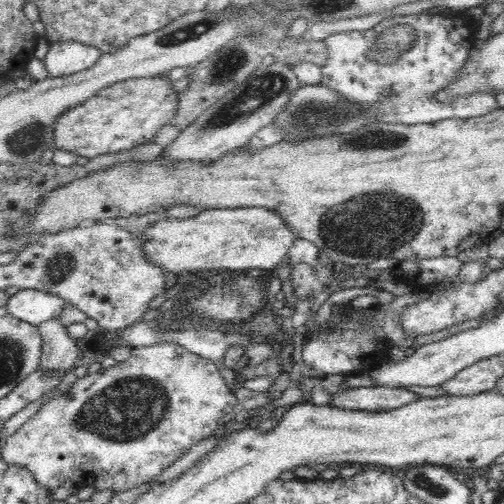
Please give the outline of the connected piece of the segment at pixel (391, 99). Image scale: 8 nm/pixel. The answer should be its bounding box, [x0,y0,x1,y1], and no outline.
[321,12,499,124]

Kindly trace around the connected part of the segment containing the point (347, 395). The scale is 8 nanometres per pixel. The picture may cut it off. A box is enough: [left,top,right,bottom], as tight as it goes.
[328,386,418,412]

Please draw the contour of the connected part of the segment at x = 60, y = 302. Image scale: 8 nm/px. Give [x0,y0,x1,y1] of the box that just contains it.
[7,289,65,326]

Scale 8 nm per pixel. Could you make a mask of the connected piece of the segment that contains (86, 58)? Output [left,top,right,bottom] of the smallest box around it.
[43,40,103,78]

